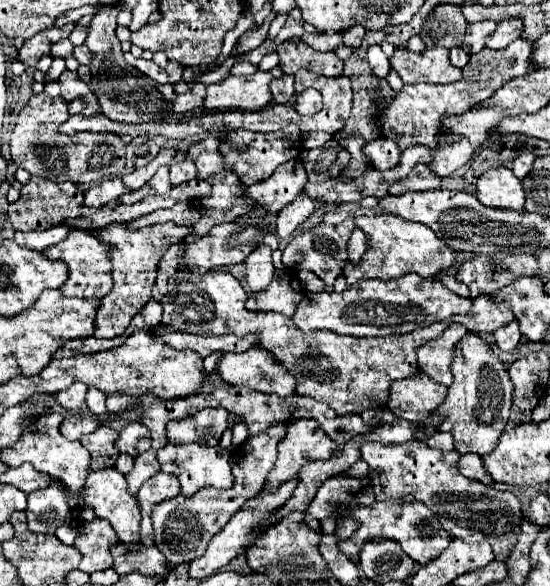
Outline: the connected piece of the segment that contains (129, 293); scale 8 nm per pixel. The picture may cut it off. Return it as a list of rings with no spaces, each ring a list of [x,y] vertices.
[[[173,222],[147,226],[147,228],[141,228],[135,232],[129,232],[125,228],[125,224],[109,224],[109,226],[101,228],[101,234],[97,234],[97,238],[111,244],[111,262],[113,262],[115,284],[113,284],[111,292],[103,298],[103,304],[97,310],[95,338],[115,338],[125,332],[131,318],[151,298],[159,260],[163,258],[163,254],[167,252],[169,246],[181,244],[189,234],[193,234],[193,226],[177,226]]]

